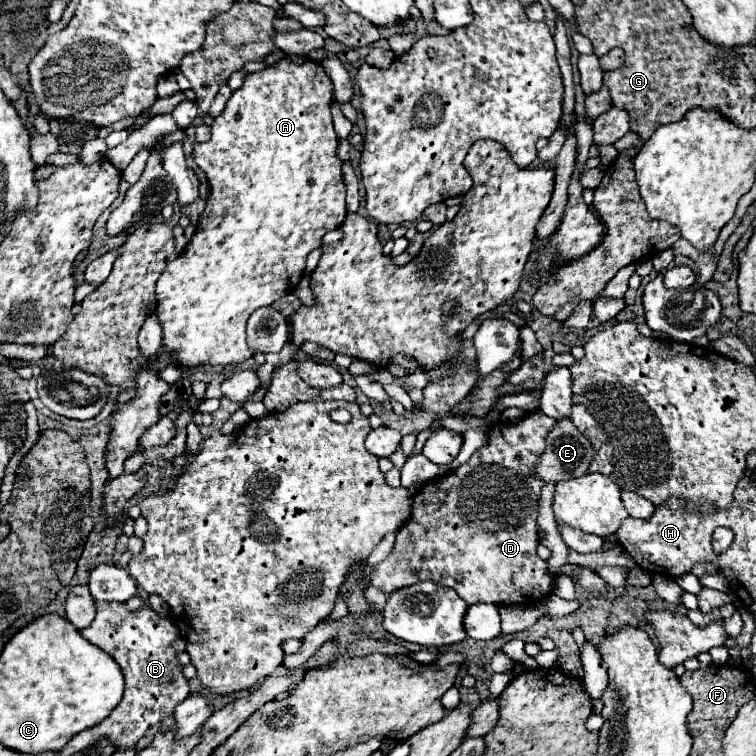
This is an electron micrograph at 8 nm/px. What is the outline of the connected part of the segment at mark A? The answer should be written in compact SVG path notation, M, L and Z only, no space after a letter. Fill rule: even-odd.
M283 56L279 62L267 66L261 72L253 72L245 76L245 82L239 90L231 94L231 98L225 104L225 110L213 120L211 124L211 140L203 144L193 146L193 160L195 164L205 172L211 188L211 196L207 200L207 206L199 218L197 230L191 238L191 242L185 246L185 250L167 264L161 278L157 280L157 316L163 326L163 348L175 356L175 362L181 366L203 366L203 364L237 364L253 356L245 342L245 324L247 318L261 306L269 306L287 292L291 292L303 270L305 270L305 258L311 250L321 246L321 236L327 230L339 228L343 224L347 208L345 208L345 184L341 178L341 160L337 158L337 134L333 130L331 112L329 106L333 102L333 86L327 78L321 64L309 58L297 58L297 56Z

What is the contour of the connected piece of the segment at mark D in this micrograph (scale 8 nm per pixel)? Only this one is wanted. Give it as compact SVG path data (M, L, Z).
M541 410L529 412L515 422L493 422L487 432L487 444L481 446L469 462L453 470L451 474L439 476L425 482L413 498L413 514L403 528L397 532L397 540L389 556L375 566L371 584L365 590L369 614L381 614L387 598L411 584L433 580L437 584L455 588L467 604L491 602L503 604L535 604L547 596L553 588L553 576L547 570L547 562L535 552L539 544L537 516L543 480L537 476L535 466L539 454L545 450L545 436L555 426L555 418Z

